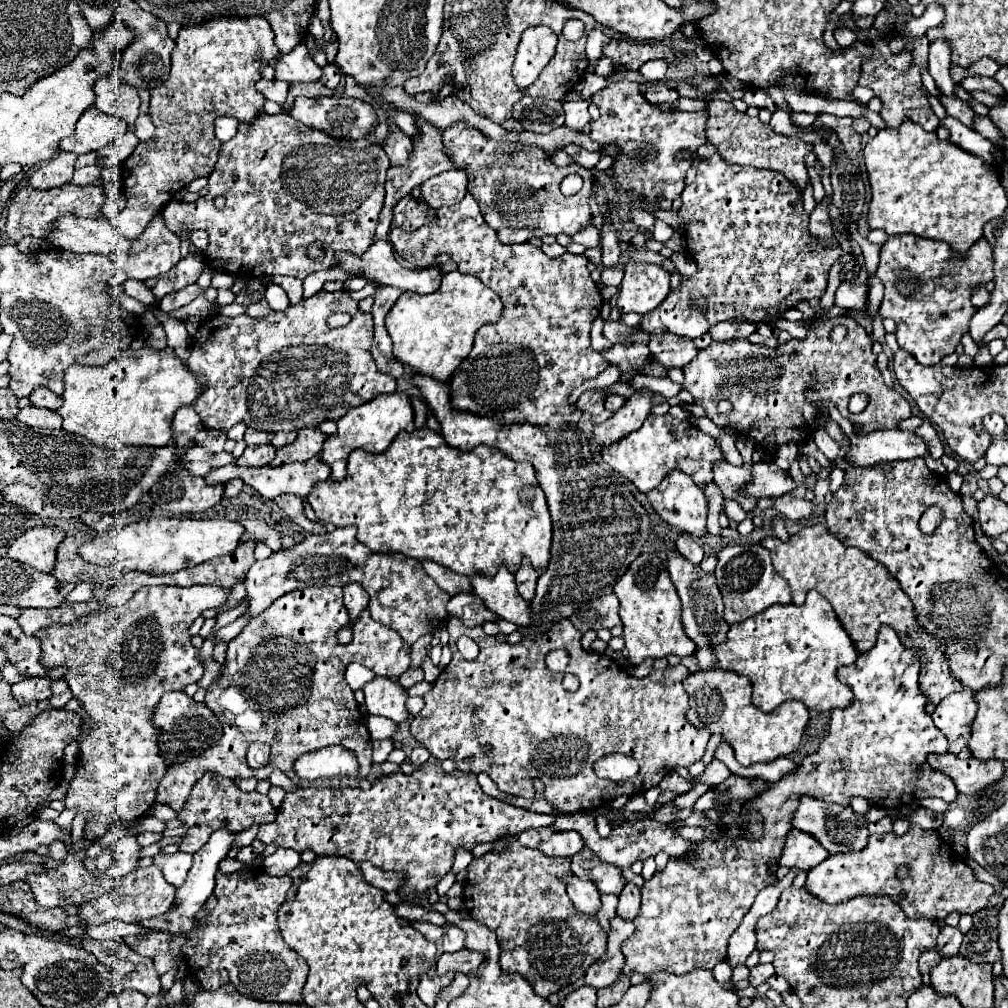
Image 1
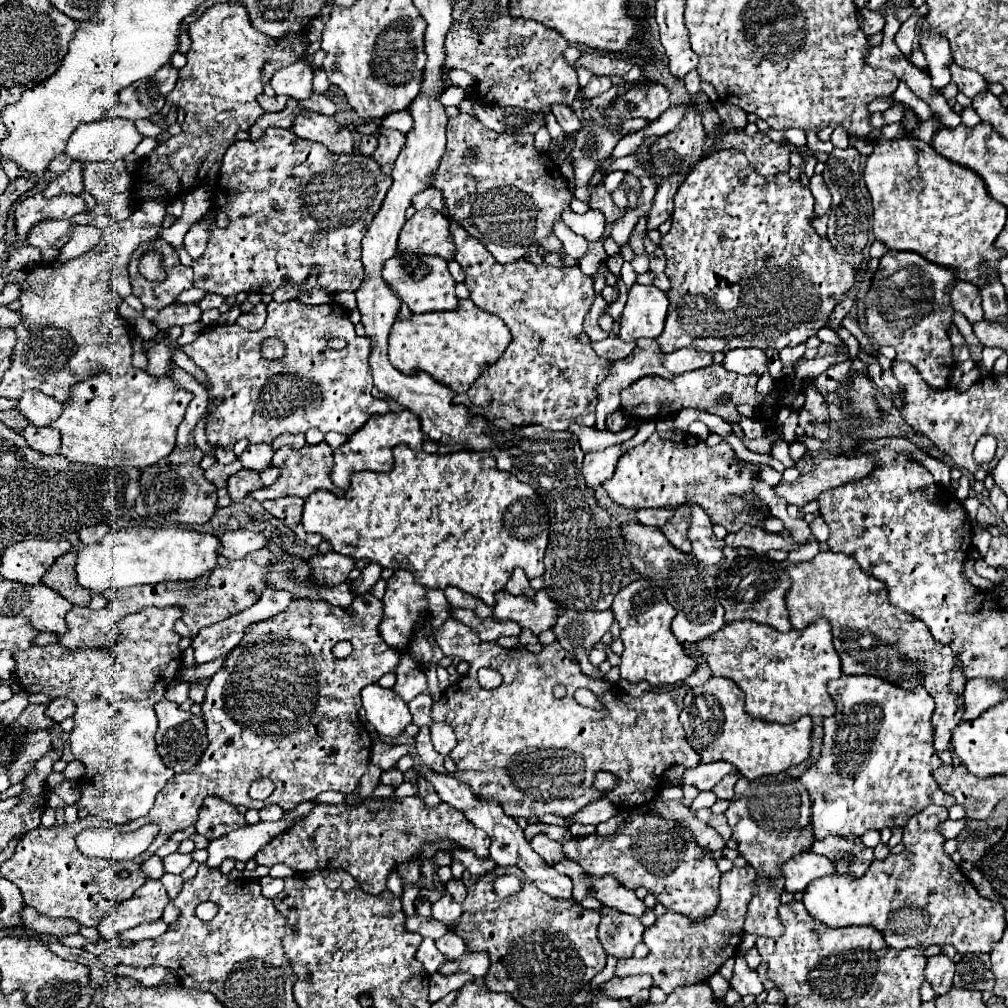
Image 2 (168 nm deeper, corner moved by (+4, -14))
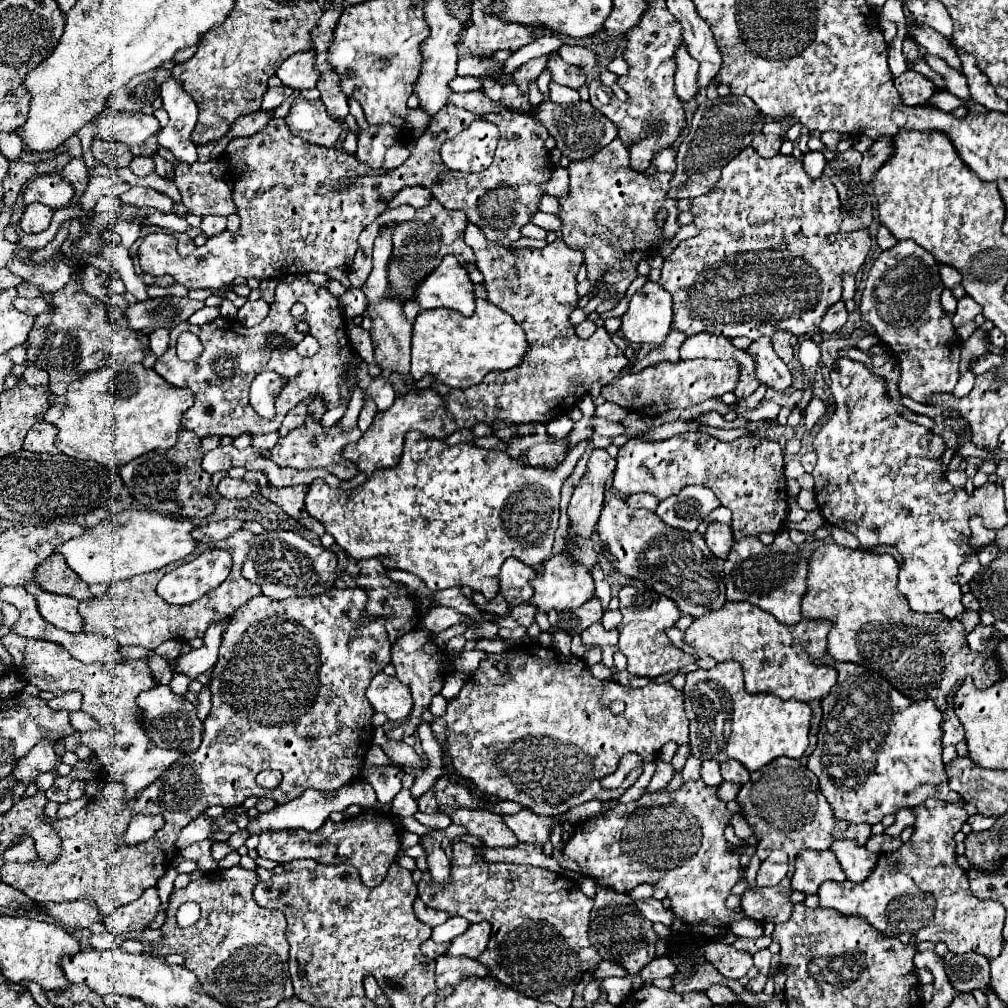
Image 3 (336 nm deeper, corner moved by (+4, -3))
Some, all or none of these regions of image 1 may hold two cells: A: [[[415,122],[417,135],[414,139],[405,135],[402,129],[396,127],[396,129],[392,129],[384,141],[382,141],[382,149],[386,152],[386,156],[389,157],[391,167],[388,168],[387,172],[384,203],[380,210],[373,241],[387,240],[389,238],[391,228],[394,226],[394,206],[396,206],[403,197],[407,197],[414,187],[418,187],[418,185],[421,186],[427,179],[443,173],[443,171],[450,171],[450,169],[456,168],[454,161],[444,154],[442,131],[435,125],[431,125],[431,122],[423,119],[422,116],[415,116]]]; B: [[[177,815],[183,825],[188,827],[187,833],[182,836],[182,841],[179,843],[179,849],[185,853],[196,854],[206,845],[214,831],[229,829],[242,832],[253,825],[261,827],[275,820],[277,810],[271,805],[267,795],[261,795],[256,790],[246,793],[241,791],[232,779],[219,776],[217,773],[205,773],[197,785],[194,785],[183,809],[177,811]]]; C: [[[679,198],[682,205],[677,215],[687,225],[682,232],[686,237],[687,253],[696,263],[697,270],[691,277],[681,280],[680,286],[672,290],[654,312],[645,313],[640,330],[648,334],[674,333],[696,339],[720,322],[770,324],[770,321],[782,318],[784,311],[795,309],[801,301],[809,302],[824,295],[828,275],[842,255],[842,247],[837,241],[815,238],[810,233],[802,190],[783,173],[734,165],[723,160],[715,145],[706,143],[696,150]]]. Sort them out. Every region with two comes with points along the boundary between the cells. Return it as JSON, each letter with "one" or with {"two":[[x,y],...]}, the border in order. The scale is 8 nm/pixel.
{"A":{"two":[[413,139],[407,159],[401,164],[391,166]]},"B":"one","C":"one"}

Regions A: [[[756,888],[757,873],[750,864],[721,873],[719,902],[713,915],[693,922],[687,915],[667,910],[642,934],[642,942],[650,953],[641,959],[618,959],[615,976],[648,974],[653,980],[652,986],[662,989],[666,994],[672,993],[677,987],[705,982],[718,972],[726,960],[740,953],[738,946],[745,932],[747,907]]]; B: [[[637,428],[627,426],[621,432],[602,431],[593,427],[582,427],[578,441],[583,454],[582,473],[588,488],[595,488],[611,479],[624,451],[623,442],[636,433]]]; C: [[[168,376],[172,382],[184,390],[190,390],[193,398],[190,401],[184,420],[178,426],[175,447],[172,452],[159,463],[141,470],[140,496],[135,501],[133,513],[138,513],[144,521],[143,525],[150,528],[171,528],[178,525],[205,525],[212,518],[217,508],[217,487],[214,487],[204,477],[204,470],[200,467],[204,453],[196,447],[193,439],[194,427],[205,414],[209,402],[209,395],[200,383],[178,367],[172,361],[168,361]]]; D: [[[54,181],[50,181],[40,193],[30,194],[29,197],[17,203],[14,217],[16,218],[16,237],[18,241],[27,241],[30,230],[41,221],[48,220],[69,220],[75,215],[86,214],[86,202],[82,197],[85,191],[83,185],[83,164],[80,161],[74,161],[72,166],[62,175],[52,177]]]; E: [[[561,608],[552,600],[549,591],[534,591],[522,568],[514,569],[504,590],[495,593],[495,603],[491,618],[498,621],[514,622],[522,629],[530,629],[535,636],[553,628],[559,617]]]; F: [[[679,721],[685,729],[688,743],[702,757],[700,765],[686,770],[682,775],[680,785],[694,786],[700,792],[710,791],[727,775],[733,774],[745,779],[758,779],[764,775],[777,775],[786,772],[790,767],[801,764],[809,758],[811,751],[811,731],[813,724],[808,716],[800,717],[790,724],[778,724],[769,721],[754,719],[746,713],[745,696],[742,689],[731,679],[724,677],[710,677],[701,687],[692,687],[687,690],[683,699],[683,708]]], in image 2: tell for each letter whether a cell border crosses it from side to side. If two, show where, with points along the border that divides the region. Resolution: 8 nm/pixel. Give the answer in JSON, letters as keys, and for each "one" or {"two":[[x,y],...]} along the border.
{"A":"one","B":{"two":[[622,443],[617,442],[604,448],[589,450],[584,453]]},"C":"one","D":{"two":[[41,192],[45,198],[52,198],[62,193],[80,194]]},"E":{"two":[[502,590],[514,595],[520,595],[526,599],[531,598],[537,591]]},"F":{"two":[[701,763],[719,760],[727,761],[741,775]]}}

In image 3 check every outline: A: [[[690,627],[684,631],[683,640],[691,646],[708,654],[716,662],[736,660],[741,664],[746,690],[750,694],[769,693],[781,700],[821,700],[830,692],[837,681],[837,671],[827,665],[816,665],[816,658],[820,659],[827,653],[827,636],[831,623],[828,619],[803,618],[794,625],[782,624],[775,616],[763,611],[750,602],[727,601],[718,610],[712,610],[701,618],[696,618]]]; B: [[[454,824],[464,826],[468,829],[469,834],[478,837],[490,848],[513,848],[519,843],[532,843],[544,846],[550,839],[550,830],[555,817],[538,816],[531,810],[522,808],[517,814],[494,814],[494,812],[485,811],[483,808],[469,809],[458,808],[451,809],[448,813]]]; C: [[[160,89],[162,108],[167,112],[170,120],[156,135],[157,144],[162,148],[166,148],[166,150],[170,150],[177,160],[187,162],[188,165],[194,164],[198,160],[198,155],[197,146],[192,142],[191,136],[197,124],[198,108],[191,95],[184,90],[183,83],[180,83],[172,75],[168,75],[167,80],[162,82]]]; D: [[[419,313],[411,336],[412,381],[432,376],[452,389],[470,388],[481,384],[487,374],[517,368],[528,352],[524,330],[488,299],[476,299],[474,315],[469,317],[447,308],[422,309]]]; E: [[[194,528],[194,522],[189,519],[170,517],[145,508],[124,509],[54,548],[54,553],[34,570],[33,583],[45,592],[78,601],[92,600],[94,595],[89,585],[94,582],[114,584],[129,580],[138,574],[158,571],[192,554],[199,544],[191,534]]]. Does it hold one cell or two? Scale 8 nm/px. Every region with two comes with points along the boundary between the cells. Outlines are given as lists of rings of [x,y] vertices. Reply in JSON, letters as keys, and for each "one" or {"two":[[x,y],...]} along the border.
{"A":"one","B":{"two":[[501,816],[503,823],[519,842]]},"C":"one","D":"one","E":{"two":[[54,553],[57,551],[64,562],[81,579],[89,584]]}}

